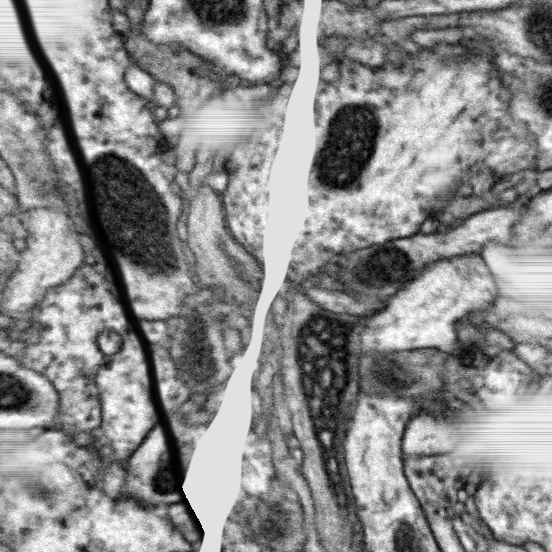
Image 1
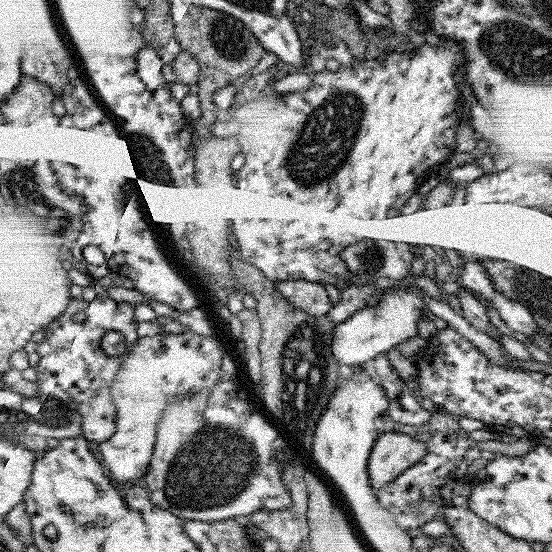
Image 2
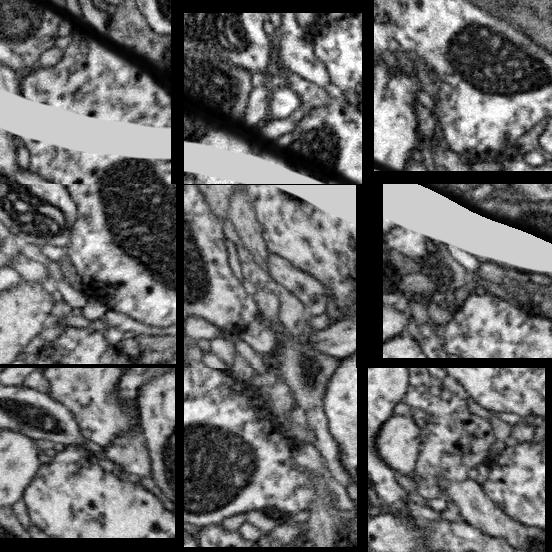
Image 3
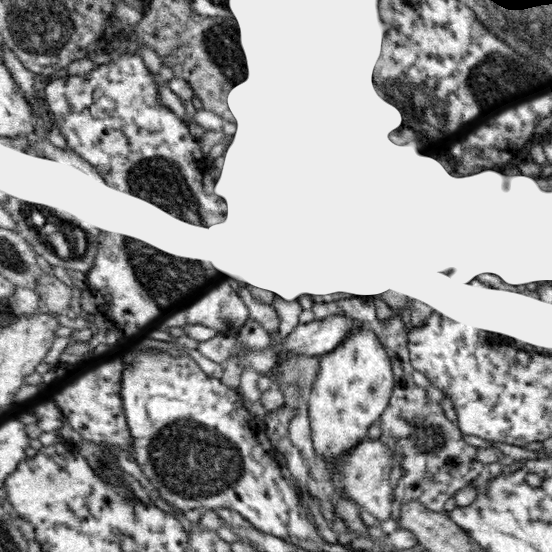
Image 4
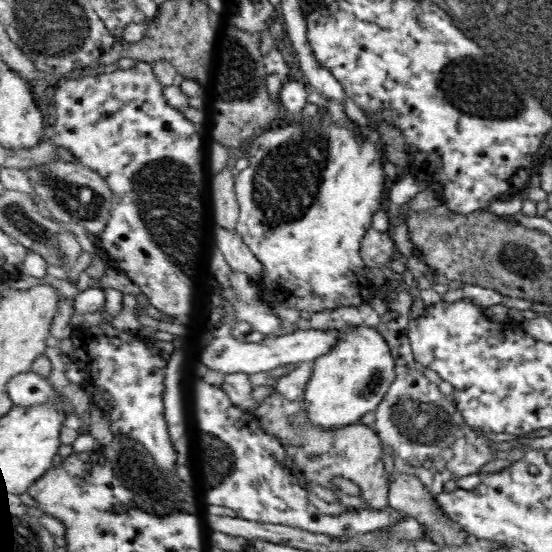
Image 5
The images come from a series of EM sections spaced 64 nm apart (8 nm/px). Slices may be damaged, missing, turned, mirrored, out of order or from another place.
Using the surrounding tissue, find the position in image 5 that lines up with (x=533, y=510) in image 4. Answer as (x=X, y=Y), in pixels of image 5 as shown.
(x=534, y=498)

